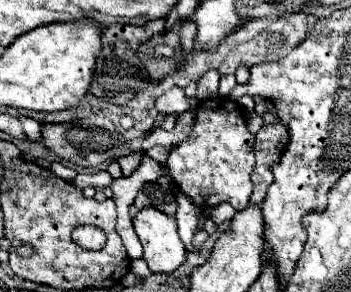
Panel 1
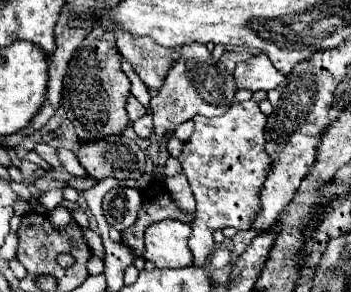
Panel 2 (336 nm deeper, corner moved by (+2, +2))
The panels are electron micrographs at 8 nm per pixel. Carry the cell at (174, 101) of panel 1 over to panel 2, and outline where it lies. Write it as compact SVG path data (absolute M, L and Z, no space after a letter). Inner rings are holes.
M129 96L129 98L127 98L127 114L129 114L131 122L133 122L133 120L137 120L137 118L141 118L141 116L147 114L147 106L143 106L137 98Z

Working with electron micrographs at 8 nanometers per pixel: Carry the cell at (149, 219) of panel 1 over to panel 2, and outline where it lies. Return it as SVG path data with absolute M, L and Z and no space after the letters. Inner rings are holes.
M165 218L145 228L145 260L151 260L157 268L185 268L193 264L187 240L191 226Z

